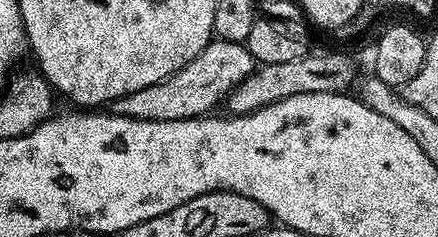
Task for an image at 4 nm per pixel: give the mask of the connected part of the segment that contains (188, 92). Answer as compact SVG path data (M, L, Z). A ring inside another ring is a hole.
M213 39L181 71L166 77L161 83L153 83L153 87L141 87L141 91L133 91L121 99L110 102L110 112L121 117L133 119L151 119L153 121L172 121L173 119L189 119L210 114L217 105L222 106L227 96L257 68L257 62L251 56L246 44L237 41L220 41Z

